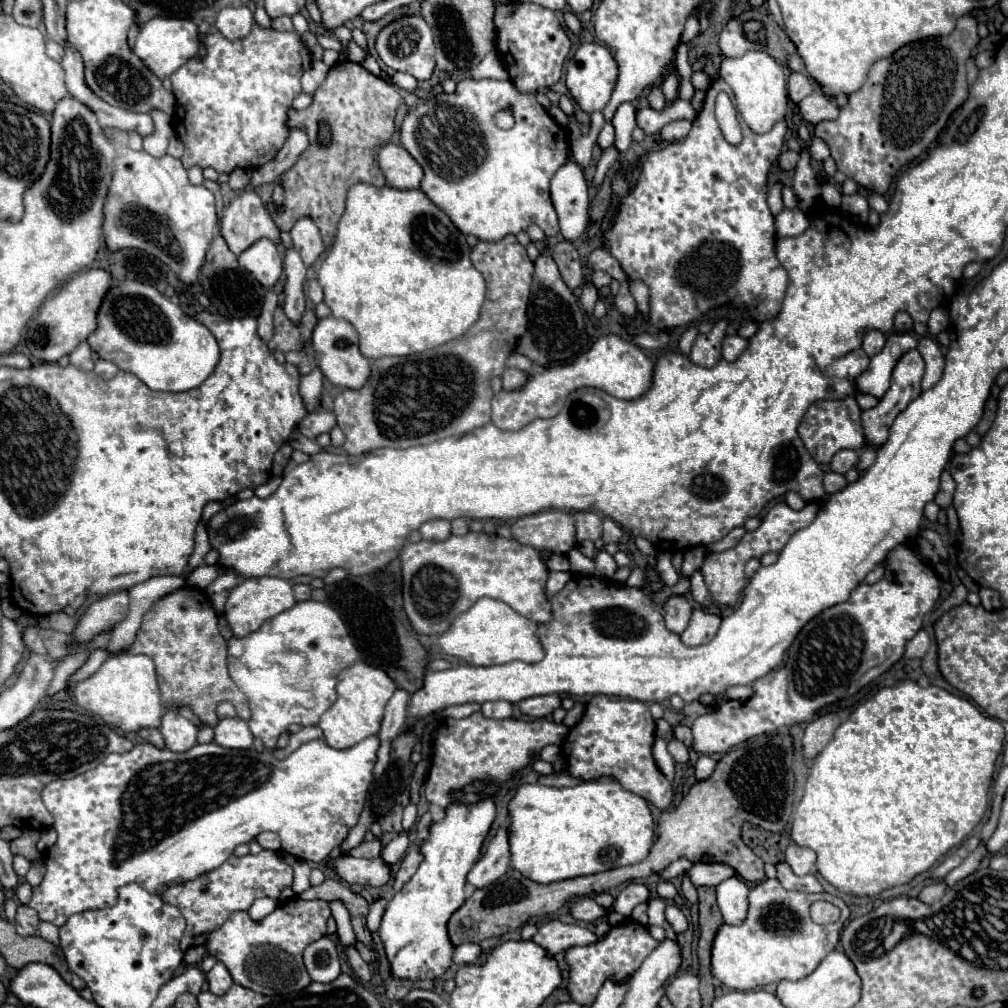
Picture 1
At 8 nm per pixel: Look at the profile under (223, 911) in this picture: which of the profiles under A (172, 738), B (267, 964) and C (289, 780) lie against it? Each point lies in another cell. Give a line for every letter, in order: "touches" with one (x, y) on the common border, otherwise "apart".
A: apart
B: touches (223, 923)
C: touches (196, 876)

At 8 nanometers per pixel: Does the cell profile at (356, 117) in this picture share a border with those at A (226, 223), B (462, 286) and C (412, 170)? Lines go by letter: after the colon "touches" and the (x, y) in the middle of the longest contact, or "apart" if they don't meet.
A: touches (271, 217)
B: touches (355, 184)
C: touches (377, 161)

